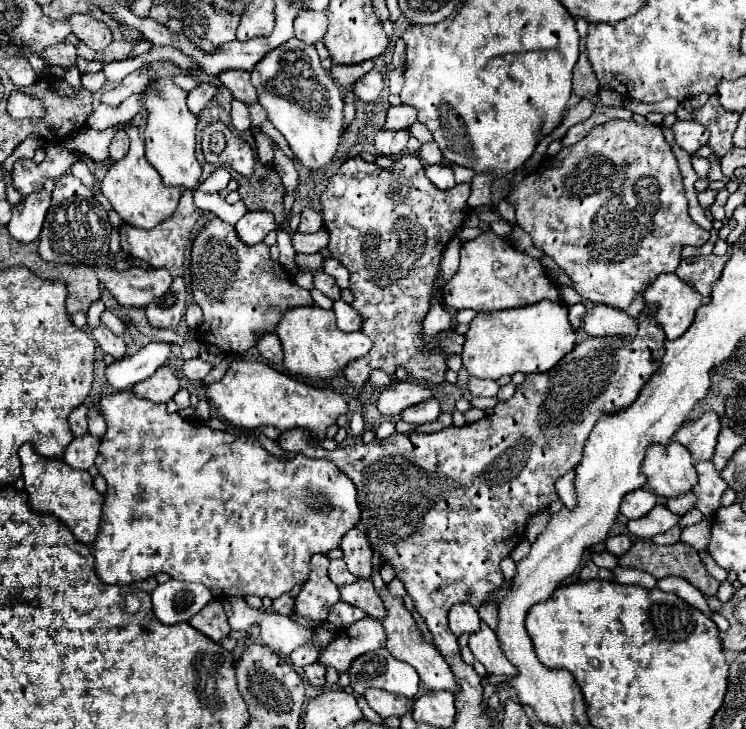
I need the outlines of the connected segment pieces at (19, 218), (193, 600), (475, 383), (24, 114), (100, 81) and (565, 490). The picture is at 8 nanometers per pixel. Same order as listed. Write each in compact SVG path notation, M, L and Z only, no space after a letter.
M40 190L24 196L18 204L12 206L12 218L8 222L10 234L20 242L32 242L40 236L46 212L50 208L50 192Z
M168 580L164 584L158 584L150 596L154 614L164 624L190 620L212 600L212 594L206 586L180 580Z
M470 378L468 380L468 390L472 396L496 396L498 394L498 382L496 380L480 380L480 378Z
M14 90L10 96L8 96L8 114L12 118L32 118L36 114L43 113L43 105L38 98L30 96L30 94L24 94L20 90Z
M96 72L96 74L82 74L82 86L90 92L98 92L104 86L106 78L104 72Z
M566 472L564 476L560 476L556 480L556 492L558 492L558 498L564 502L564 506L572 508L576 506L576 490L574 490L574 472Z

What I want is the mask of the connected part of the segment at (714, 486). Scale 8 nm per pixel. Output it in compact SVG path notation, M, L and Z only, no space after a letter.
M698 462L698 484L692 488L696 496L696 508L704 514L704 518L712 518L720 508L720 498L728 484L720 476L720 472L712 466L712 462Z

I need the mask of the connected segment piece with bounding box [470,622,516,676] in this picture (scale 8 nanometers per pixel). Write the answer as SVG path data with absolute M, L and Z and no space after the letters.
M482 622L480 630L470 634L470 650L486 666L488 674L496 676L512 676L516 674L516 666L506 658L494 630Z

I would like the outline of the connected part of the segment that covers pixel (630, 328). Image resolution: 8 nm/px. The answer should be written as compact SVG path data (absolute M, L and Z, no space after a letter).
M606 304L592 306L584 316L584 330L590 336L632 336L636 334L638 320L628 316L622 308L612 308Z

